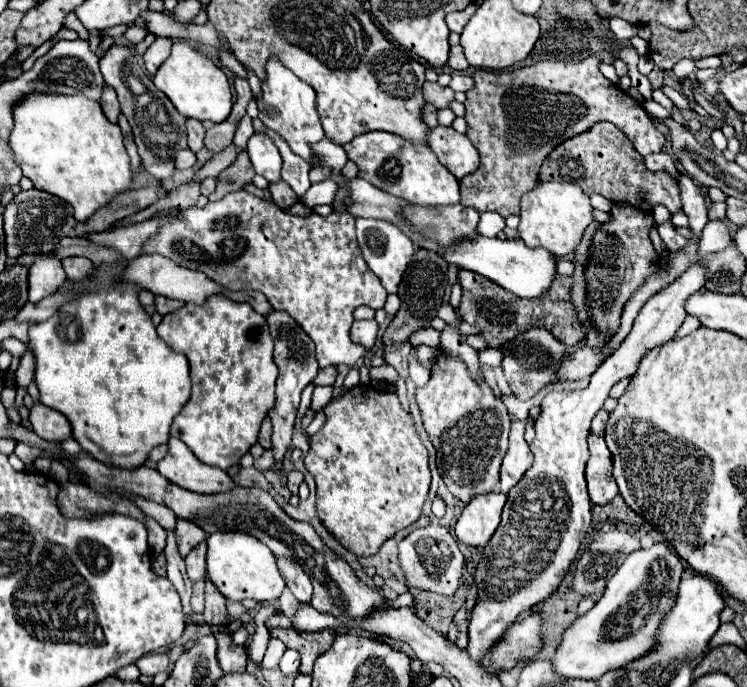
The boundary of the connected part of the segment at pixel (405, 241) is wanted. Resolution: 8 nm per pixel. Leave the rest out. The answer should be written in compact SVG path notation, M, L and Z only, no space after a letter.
M356 218L356 232L358 232L358 244L360 250L364 254L366 264L370 266L370 270L380 278L382 286L390 292L396 294L398 286L402 281L402 274L406 272L416 246L414 242L404 236L404 232L400 232L394 224L388 224L384 220L364 220L364 218Z

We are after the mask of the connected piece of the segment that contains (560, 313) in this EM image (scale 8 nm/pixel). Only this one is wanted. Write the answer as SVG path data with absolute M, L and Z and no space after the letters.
M464 268L458 270L458 282L462 286L462 302L458 314L462 316L464 322L478 326L482 330L482 336L492 348L498 348L508 340L514 340L514 336L526 332L532 326L546 328L548 332L554 334L556 340L560 340L566 346L576 346L586 338L586 328L578 320L578 314L572 304L572 296L570 296L572 278L568 276L558 276L548 294L532 300L522 300L512 292L506 292L498 284L492 284L492 280Z

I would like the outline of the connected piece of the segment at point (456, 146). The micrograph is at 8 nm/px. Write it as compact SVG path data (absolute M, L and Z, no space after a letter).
M450 126L430 128L428 146L458 180L472 174L480 164L478 150L472 146L472 142Z

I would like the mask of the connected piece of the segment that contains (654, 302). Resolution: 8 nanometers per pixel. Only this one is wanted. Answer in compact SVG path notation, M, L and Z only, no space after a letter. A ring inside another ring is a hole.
M694 264L680 276L680 280L676 280L676 284L670 284L668 288L660 290L656 296L652 296L642 306L642 310L636 316L636 322L632 326L632 332L626 336L626 340L620 344L620 348L592 374L592 382L588 388L574 390L574 392L550 392L544 398L542 412L536 418L536 438L530 444L530 450L534 454L534 464L524 474L520 484L510 490L508 504L504 504L500 528L496 530L496 536L492 536L492 540L484 546L484 556L482 556L484 560L478 562L476 572L474 572L474 580L478 586L478 600L476 600L476 606L472 610L472 616L470 616L472 622L468 628L468 636L470 636L468 654L474 660L480 660L484 656L484 652L488 652L488 648L492 648L496 644L496 640L502 638L504 630L516 620L516 616L532 610L536 604L546 600L552 592L556 592L556 588L564 580L564 576L566 576L570 564L574 562L578 548L586 536L586 530L590 526L590 498L588 498L586 480L584 480L584 466L588 462L586 438L590 434L590 422L596 416L596 412L602 408L604 400L608 398L610 388L614 384L618 384L622 378L630 378L632 374L636 374L640 360L652 348L666 344L668 340L674 338L676 330L682 326L682 322L686 318L684 300L692 292L700 290L702 286L704 286L704 266ZM546 494L550 496L548 506L546 504L544 506L528 506L528 502L544 502Z

